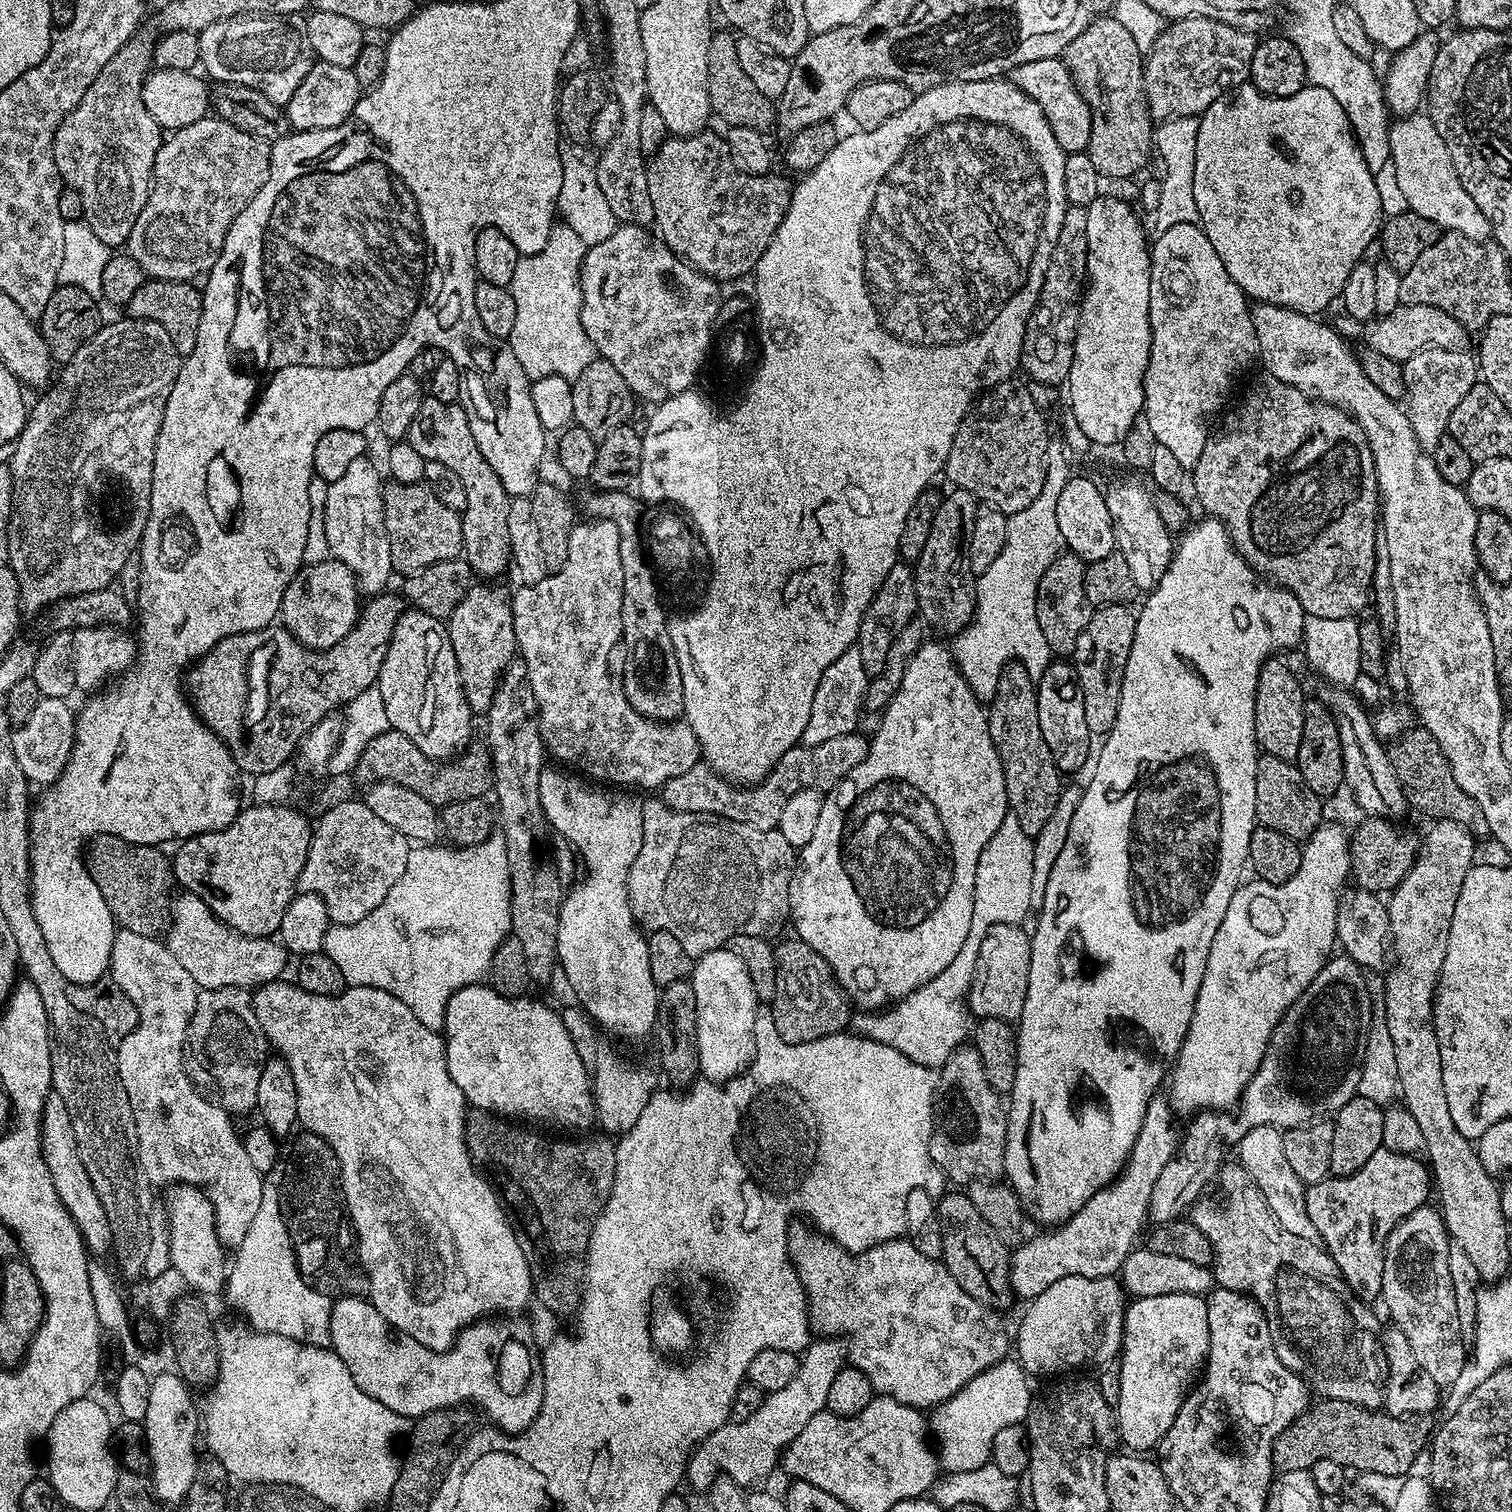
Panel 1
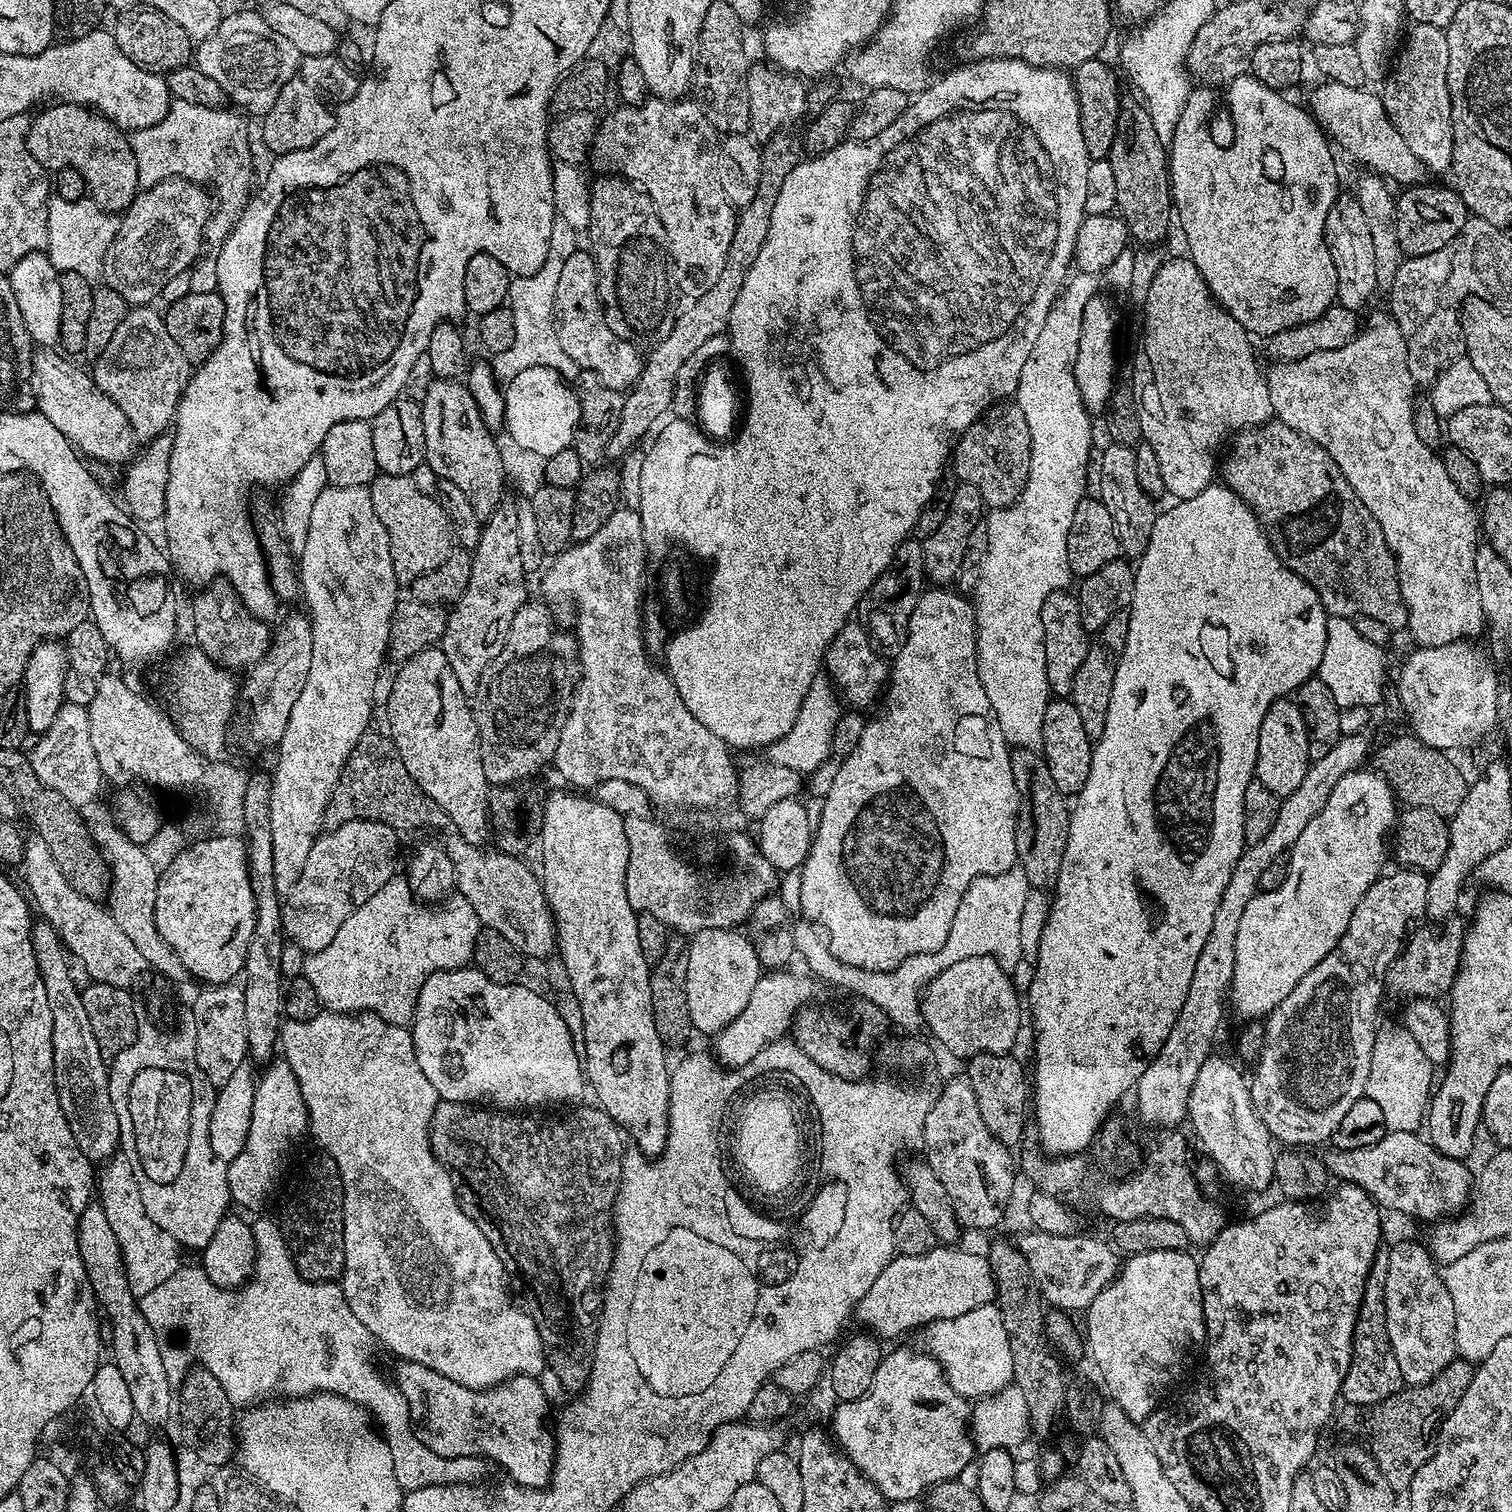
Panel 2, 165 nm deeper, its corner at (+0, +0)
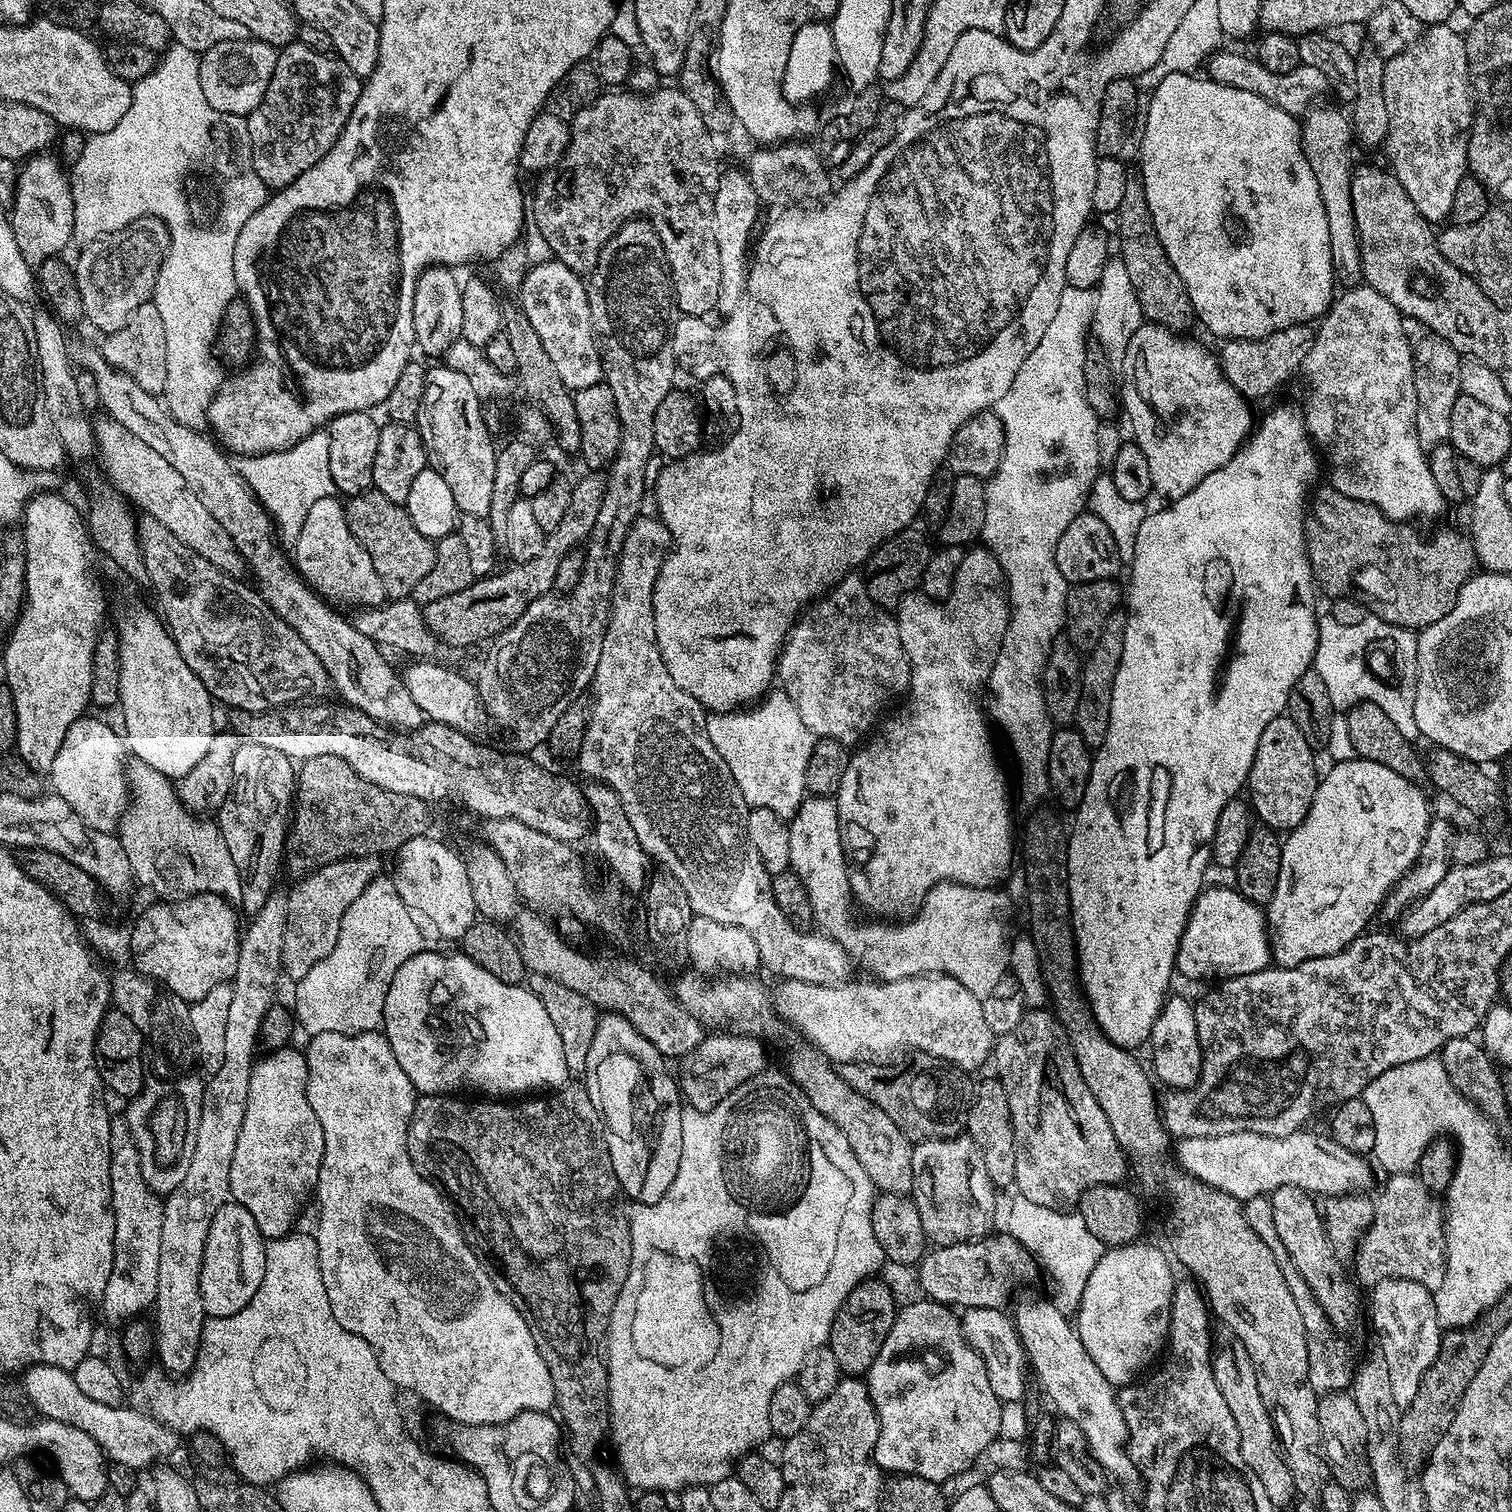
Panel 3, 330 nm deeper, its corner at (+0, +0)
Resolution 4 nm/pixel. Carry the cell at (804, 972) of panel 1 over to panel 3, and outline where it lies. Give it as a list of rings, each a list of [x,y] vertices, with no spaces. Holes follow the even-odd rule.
[[[920,1054],[915,1058],[917,1060],[910,1061],[905,1068],[891,1068],[884,1064],[888,1062],[869,1062],[861,1058],[839,1065],[838,1071],[862,1098],[870,1098],[878,1110],[886,1110],[890,1122],[909,1140],[919,1142],[961,1135],[966,1128],[970,1103],[970,1084],[968,1088],[965,1073],[936,1056]]]

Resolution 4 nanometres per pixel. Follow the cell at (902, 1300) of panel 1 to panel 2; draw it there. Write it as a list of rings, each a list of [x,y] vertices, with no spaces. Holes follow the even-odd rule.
[[[995,1303],[983,1304],[953,1320],[934,1320],[923,1329],[923,1347],[944,1371],[944,1377],[959,1396],[975,1402],[1012,1384],[1014,1358],[1010,1358],[1010,1338],[1002,1326],[1002,1314]]]

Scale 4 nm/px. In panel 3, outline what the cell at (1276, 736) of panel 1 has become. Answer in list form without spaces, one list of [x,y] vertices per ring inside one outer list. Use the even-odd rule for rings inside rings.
[[[1285,714],[1274,718],[1266,730],[1262,730],[1262,738],[1258,741],[1258,754],[1250,766],[1247,787],[1252,788],[1256,797],[1251,797],[1250,807],[1255,819],[1261,825],[1273,830],[1291,830],[1297,828],[1306,818],[1310,806],[1314,802],[1314,794],[1318,783],[1314,750],[1306,738],[1303,727],[1295,724]]]

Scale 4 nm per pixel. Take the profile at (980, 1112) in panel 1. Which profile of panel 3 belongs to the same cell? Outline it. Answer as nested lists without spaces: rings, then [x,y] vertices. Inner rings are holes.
[[[967,1134],[922,1140],[912,1150],[912,1201],[918,1206],[929,1245],[968,1244],[993,1231],[998,1189],[986,1174],[986,1162]]]

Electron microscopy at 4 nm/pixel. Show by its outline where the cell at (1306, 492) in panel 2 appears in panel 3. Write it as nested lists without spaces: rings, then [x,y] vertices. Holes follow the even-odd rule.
[[[1331,486],[1322,488],[1311,497],[1306,509],[1304,536],[1308,539],[1312,574],[1323,595],[1325,592],[1328,598],[1360,600],[1365,606],[1376,607],[1373,608],[1375,615],[1381,620],[1413,630],[1430,626],[1454,610],[1454,602],[1458,602],[1462,586],[1478,568],[1476,550],[1463,531],[1460,533],[1452,528],[1440,528],[1436,532],[1436,540],[1427,540],[1418,529],[1412,528],[1416,526],[1391,520],[1373,504],[1364,504]]]

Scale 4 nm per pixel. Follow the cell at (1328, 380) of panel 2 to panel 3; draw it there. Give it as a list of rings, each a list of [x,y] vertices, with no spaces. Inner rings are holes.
[[[1355,286],[1341,292],[1341,296],[1339,293],[1333,299],[1332,307],[1324,313],[1319,321],[1318,327],[1315,329],[1316,341],[1310,354],[1306,354],[1304,359],[1302,377],[1304,376],[1305,382],[1308,383],[1308,393],[1304,396],[1302,411],[1308,435],[1311,436],[1313,445],[1322,453],[1327,471],[1328,468],[1332,471],[1331,487],[1337,488],[1342,494],[1360,500],[1364,504],[1373,504],[1378,510],[1382,510],[1384,516],[1397,522],[1412,522],[1415,521],[1415,516],[1440,516],[1446,508],[1446,501],[1442,498],[1442,490],[1438,490],[1438,486],[1434,482],[1434,474],[1430,474],[1426,449],[1420,443],[1416,433],[1416,415],[1418,414],[1418,394],[1414,390],[1416,371],[1412,361],[1412,347],[1408,341],[1409,332],[1404,329],[1405,317],[1400,315],[1400,311],[1385,296],[1378,294],[1378,290],[1373,288]]]

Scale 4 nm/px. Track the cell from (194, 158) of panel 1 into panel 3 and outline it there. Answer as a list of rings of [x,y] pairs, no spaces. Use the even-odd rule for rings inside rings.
[[[140,216],[122,230],[106,232],[97,239],[87,241],[81,248],[84,249],[81,250],[80,257],[74,260],[74,271],[78,282],[78,294],[82,296],[84,320],[92,323],[100,334],[118,330],[128,315],[138,310],[138,306],[147,304],[153,299],[156,274],[168,249],[168,228],[156,216]]]

